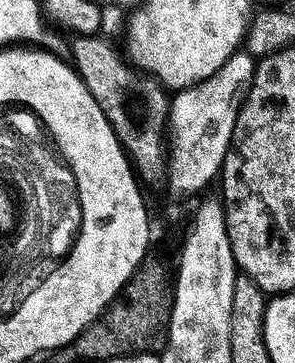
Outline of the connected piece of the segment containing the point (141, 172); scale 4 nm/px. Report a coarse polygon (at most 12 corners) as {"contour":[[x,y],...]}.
{"contour":[[100,35],[71,64],[139,180],[163,186],[169,90]]}

